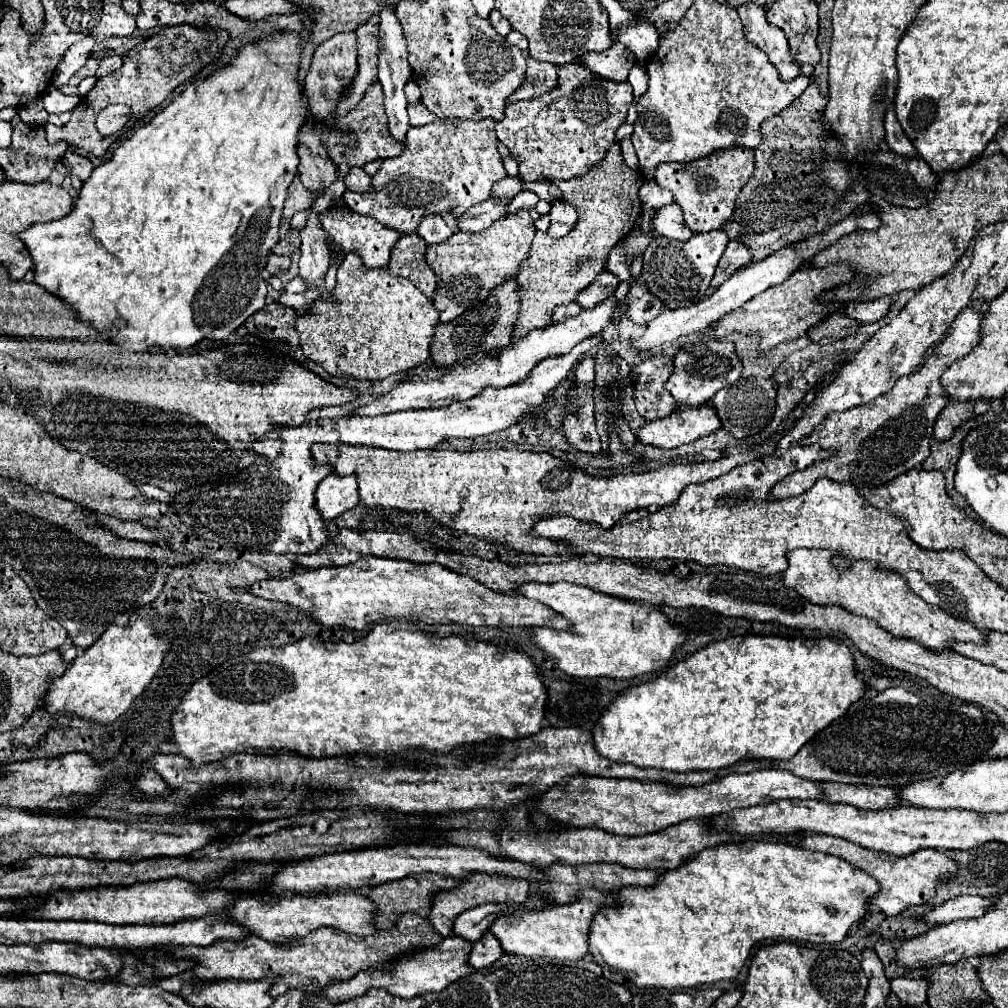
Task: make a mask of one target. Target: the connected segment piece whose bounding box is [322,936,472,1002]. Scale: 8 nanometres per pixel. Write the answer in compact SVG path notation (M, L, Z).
M460 936L444 938L438 944L438 948L434 948L434 952L414 952L412 956L404 956L404 960L396 960L396 964L392 964L388 972L362 972L360 976L354 976L352 980L346 980L344 984L328 986L322 994L326 994L332 1002L344 1002L344 1000L350 1000L352 996L360 996L368 992L370 988L382 988L402 998L414 998L424 992L442 992L446 986L450 986L452 982L472 972L468 964L470 950L472 950L472 942Z

